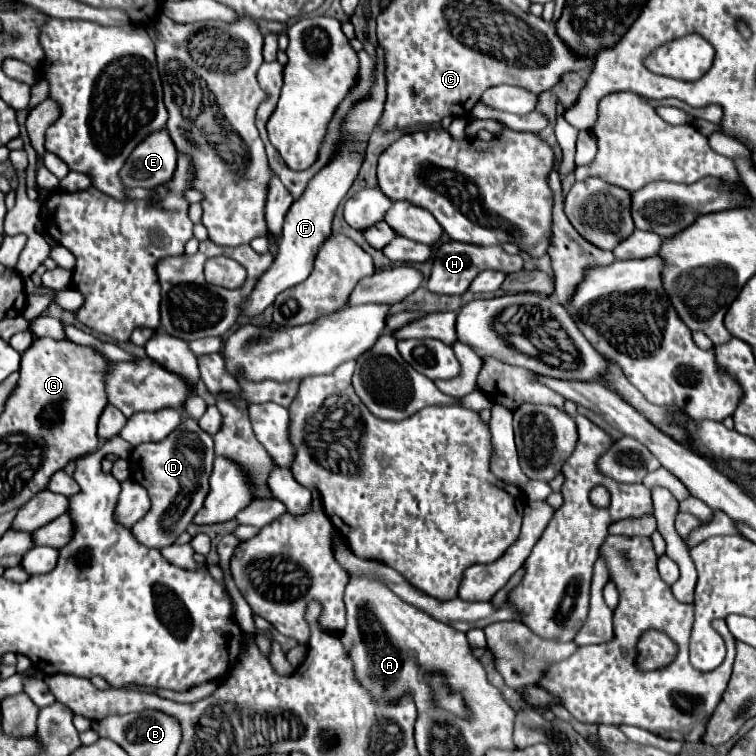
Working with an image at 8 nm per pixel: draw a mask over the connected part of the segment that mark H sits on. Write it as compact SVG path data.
M447 241L447 243L439 245L433 253L433 269L427 279L427 289L437 295L461 295L467 291L471 279L475 279L475 275L485 269L515 273L515 271L523 269L523 259L521 259L521 255L505 253L501 245L479 247L479 245L461 243L461 241Z

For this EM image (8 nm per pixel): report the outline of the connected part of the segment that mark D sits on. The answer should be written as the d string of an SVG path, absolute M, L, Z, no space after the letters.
M183 419L161 443L137 445L129 455L131 477L149 491L151 509L133 525L135 539L151 549L163 549L177 541L177 537L193 521L195 513L203 507L209 493L209 477L213 471L215 449L213 439L205 433L195 419Z

